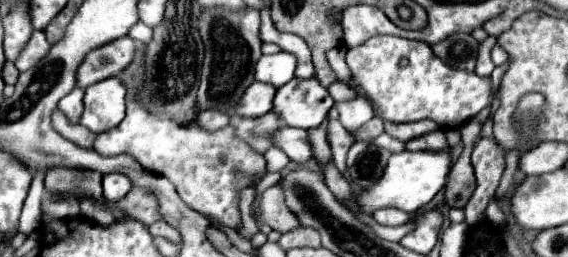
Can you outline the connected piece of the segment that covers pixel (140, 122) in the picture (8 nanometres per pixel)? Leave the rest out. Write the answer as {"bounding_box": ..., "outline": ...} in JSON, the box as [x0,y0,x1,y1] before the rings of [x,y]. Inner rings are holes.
{"bounding_box":[94,49,266,229],"outline":[[[142,49],[136,51],[136,59],[130,63],[126,69],[126,75],[122,77],[124,85],[128,87],[128,107],[126,107],[126,117],[110,131],[100,133],[94,149],[96,153],[104,157],[114,157],[114,155],[130,155],[134,157],[144,169],[152,173],[162,173],[168,177],[174,185],[178,195],[190,209],[198,213],[208,213],[216,221],[238,229],[240,227],[240,213],[238,213],[238,191],[248,187],[250,179],[238,177],[236,171],[250,173],[250,177],[262,175],[266,171],[266,161],[260,153],[248,149],[238,137],[234,135],[232,125],[216,131],[216,133],[206,133],[198,123],[190,125],[178,125],[168,119],[158,119],[150,115],[142,103],[134,99],[134,91],[142,83],[140,79],[134,79],[134,73],[142,65]]]}

